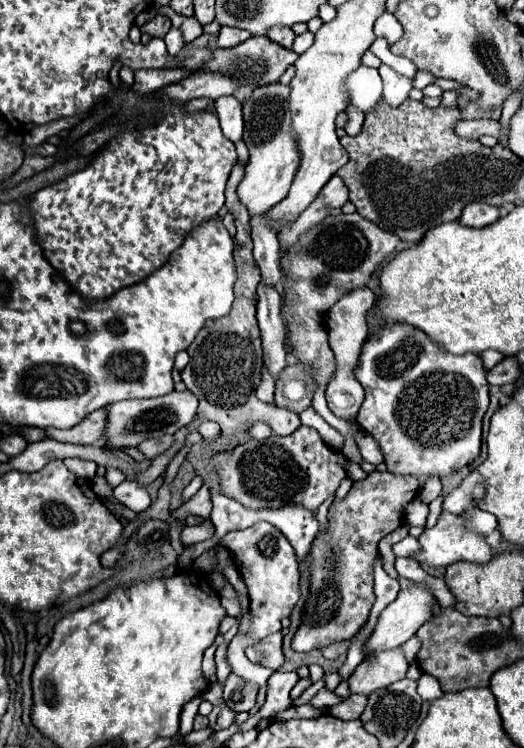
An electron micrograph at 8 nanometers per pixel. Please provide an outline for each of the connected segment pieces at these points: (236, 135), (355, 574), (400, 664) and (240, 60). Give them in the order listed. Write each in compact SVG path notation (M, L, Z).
M223 96L215 100L215 112L221 120L221 130L225 138L231 142L239 142L243 138L243 116L241 102L235 96Z
M373 472L361 482L353 482L351 490L343 500L337 500L331 504L327 522L329 526L323 528L317 538L313 540L311 554L309 554L309 600L303 610L301 624L293 636L291 648L295 652L311 652L321 650L333 642L349 640L363 628L363 624L369 618L371 606L375 604L375 592L373 592L373 566L377 562L377 544L383 536L397 530L403 524L405 518L405 506L415 498L415 492L419 492L419 480L415 476L395 476L391 472Z
M403 648L383 650L373 656L367 656L351 674L349 688L355 694L369 696L379 688L387 688L393 682L405 678L409 662L405 662Z
M251 36L249 40L245 40L243 44L239 44L235 48L225 48L225 50L215 48L215 56L211 58L211 64L207 64L207 68L203 68L203 70L221 72L225 76L231 76L231 78L239 80L239 84L263 86L263 84L277 82L279 76L287 70L287 66L291 66L297 58L299 58L299 54L295 54L289 48L283 48L283 46L275 44L267 36Z

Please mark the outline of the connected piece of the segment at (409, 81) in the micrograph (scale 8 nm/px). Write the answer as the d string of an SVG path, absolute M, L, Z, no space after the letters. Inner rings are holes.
M387 64L379 66L379 74L383 78L383 86L385 86L383 98L387 100L387 104L391 104L391 106L403 104L409 98L409 92L413 90L413 78L401 76Z

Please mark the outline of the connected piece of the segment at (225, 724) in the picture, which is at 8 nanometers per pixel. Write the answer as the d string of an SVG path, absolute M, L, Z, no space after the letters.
M223 704L223 712L221 712L219 718L217 718L217 726L213 726L211 730L217 732L217 730L223 730L223 728L229 728L229 726L233 724L233 720L235 720L235 714Z

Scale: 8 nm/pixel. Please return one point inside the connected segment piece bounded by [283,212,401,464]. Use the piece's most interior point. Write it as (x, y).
(340, 254)

